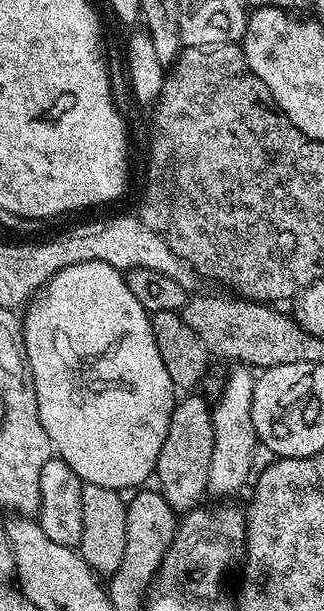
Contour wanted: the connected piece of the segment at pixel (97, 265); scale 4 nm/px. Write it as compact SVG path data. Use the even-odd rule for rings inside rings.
M80 262L72 266L64 266L46 283L45 289L31 299L25 305L24 315L21 317L22 333L24 334L24 346L28 354L30 369L34 375L36 386L36 406L40 406L40 423L44 425L44 431L48 433L50 447L83 482L96 486L108 486L119 490L137 489L147 483L146 479L154 476L154 467L160 458L160 446L164 446L164 434L168 434L168 422L176 403L176 389L172 378L168 378L168 370L160 359L160 350L156 350L156 338L152 334L150 325L151 313L136 302L132 290L128 290L126 277L119 269L108 266L108 262Z

